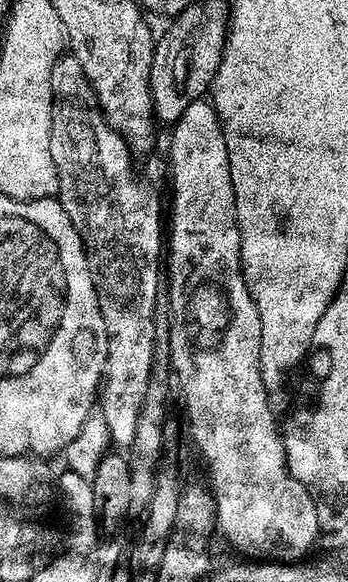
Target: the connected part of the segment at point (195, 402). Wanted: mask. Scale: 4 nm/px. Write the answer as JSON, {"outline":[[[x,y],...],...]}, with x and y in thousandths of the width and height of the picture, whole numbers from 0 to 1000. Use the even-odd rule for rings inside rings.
{"outline":[[[578,170],[546,177],[534,191],[491,216],[494,237],[483,242],[483,311],[494,316],[494,368],[480,368],[477,393],[494,402],[477,407],[477,502],[483,507],[483,533],[489,534],[489,582],[483,584],[483,610],[491,639],[506,639],[517,653],[517,668],[529,674],[529,703],[540,708],[534,720],[534,744],[552,749],[557,763],[575,770],[586,792],[598,797],[598,820],[609,825],[603,845],[621,861],[621,899],[629,914],[681,943],[724,960],[790,960],[819,967],[856,964],[888,955],[885,950],[908,936],[908,928],[925,923],[925,911],[914,899],[908,856],[894,840],[885,840],[828,806],[828,784],[816,773],[816,753],[807,732],[793,732],[793,716],[782,711],[782,696],[770,691],[773,670],[753,658],[747,636],[747,591],[753,589],[753,555],[741,548],[741,527],[718,507],[713,490],[701,483],[701,467],[690,464],[690,393],[678,388],[678,337],[672,314],[661,308],[661,273],[649,259],[644,222],[618,184],[595,172]]]}

